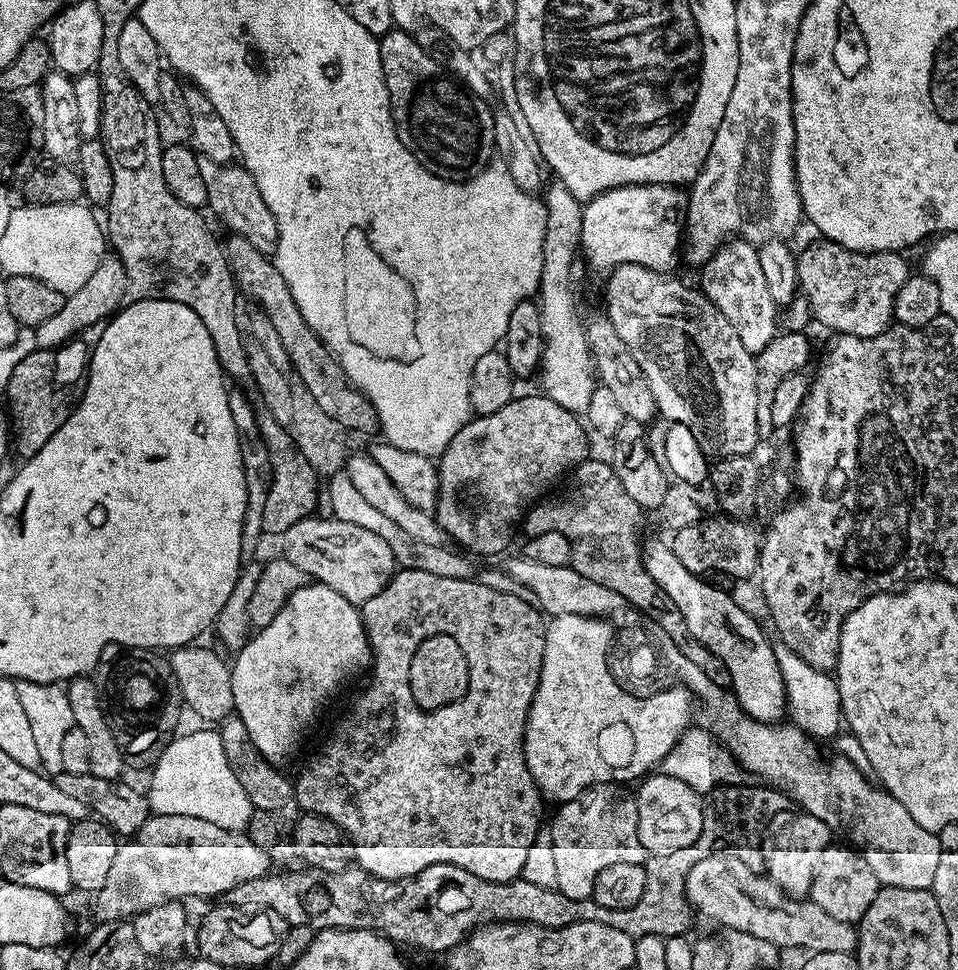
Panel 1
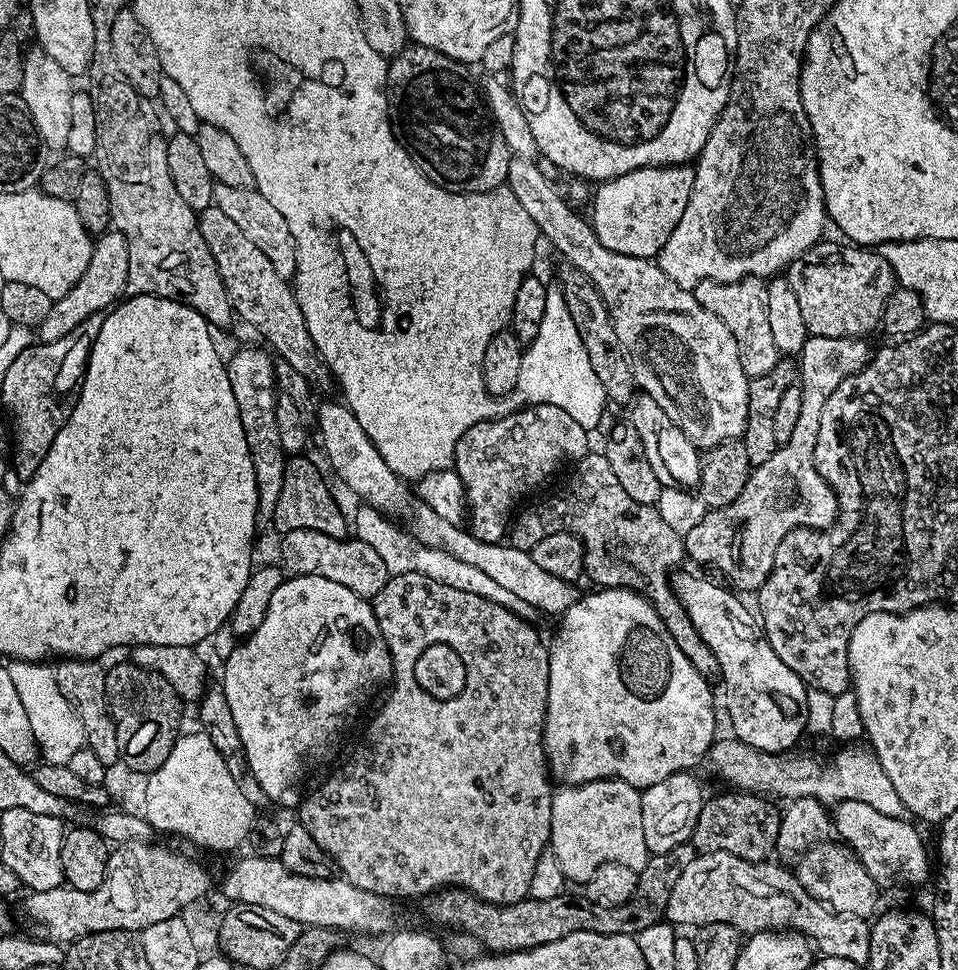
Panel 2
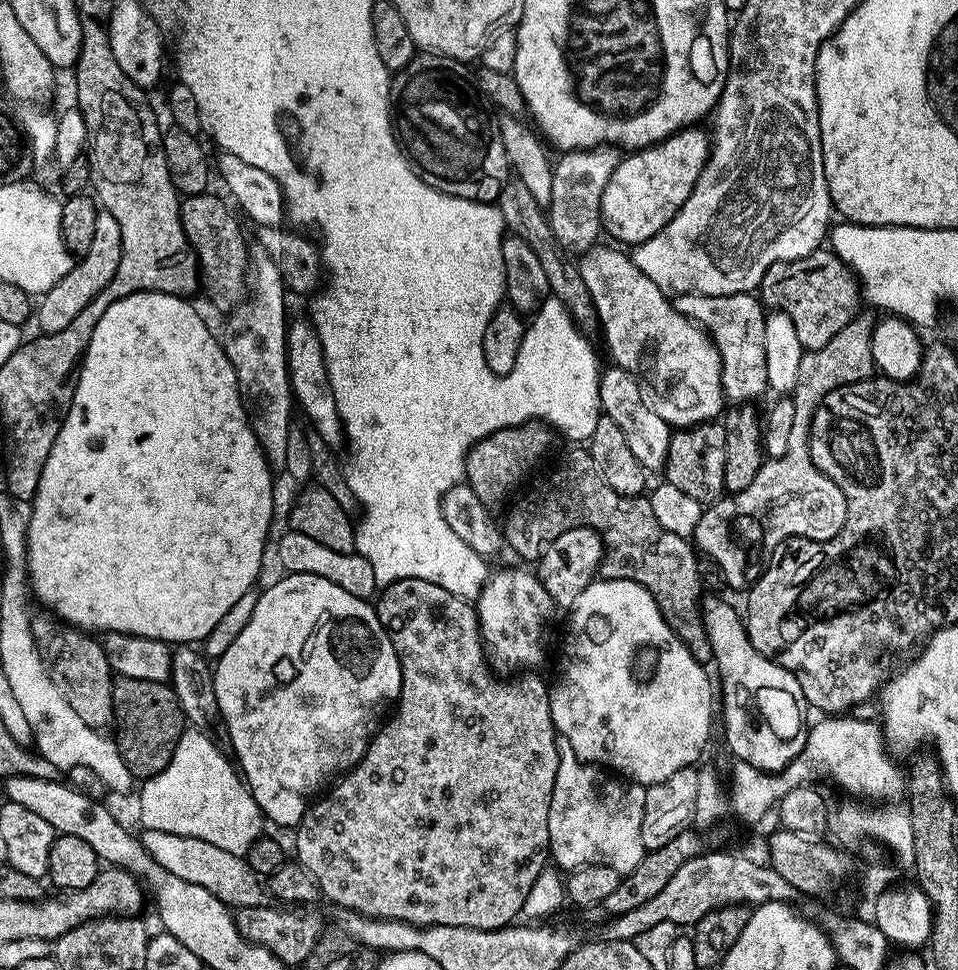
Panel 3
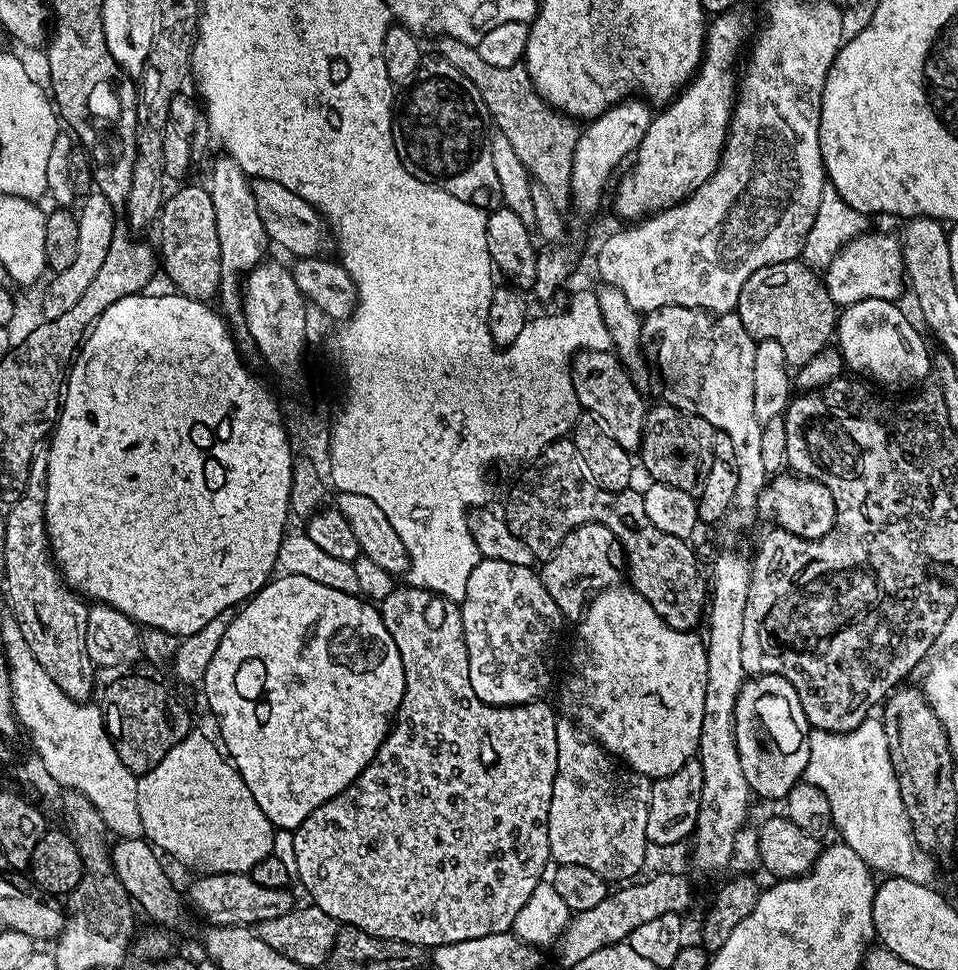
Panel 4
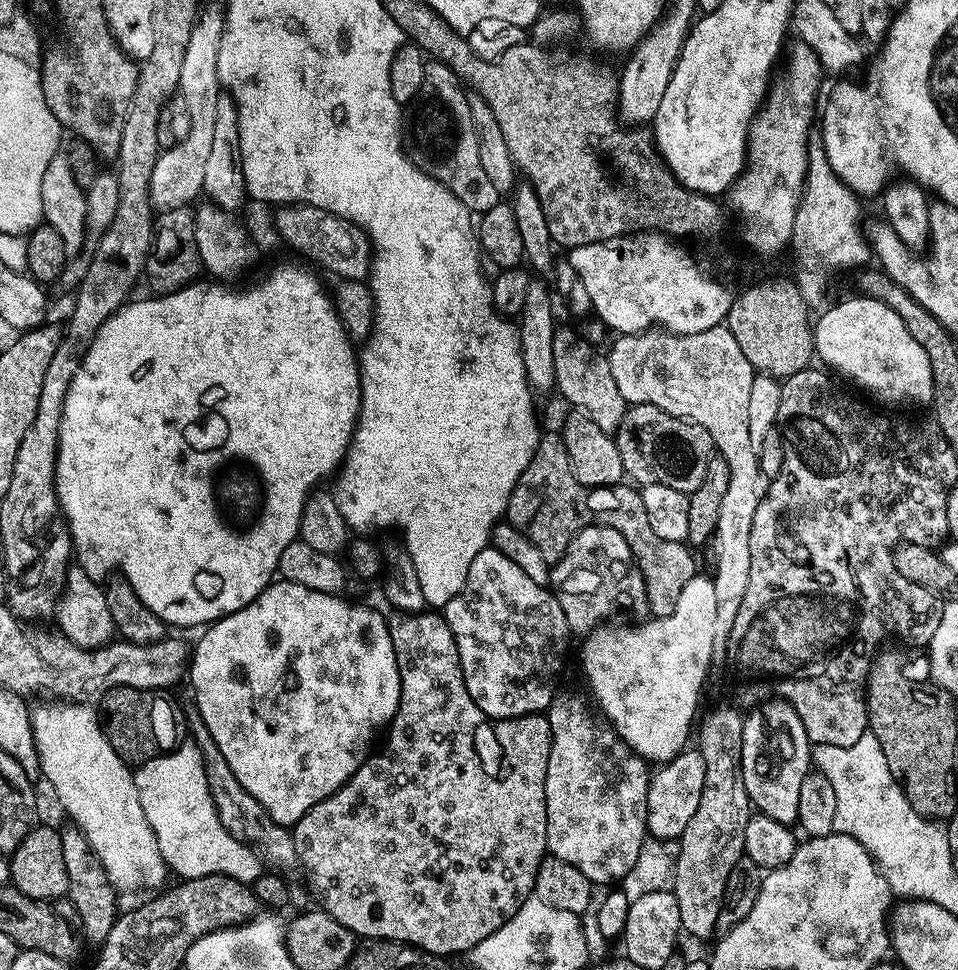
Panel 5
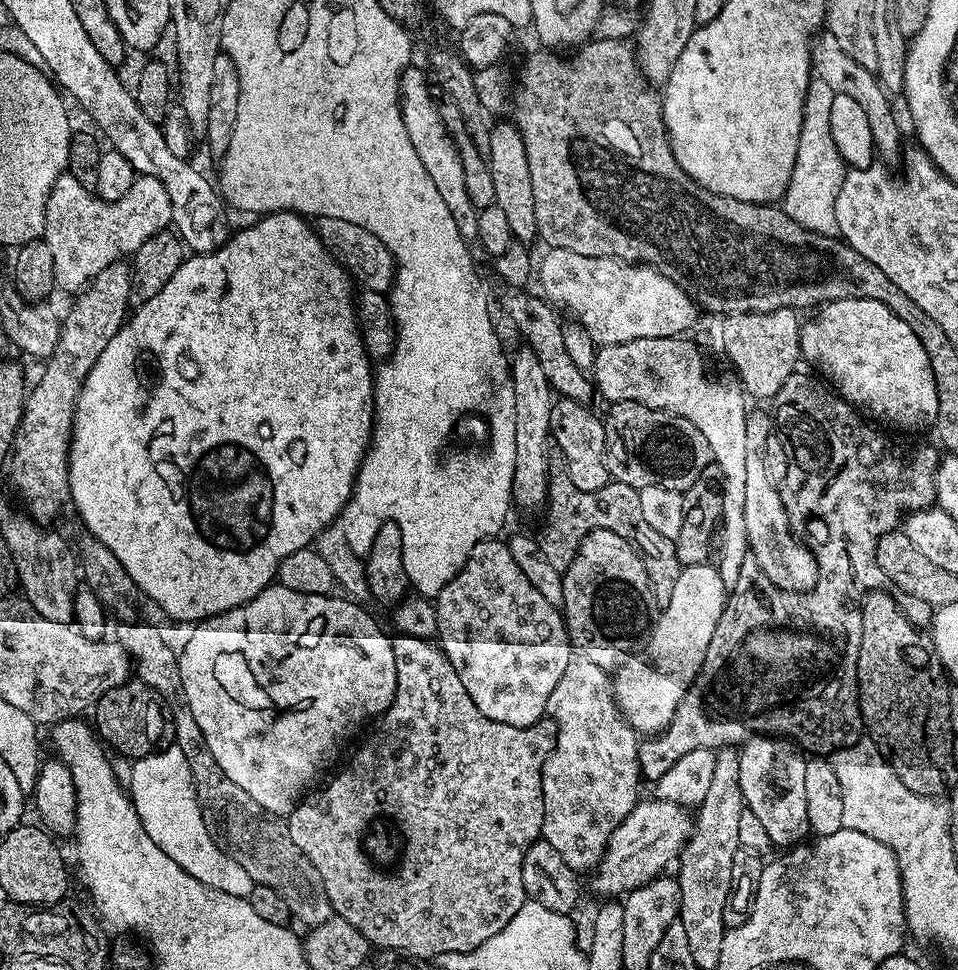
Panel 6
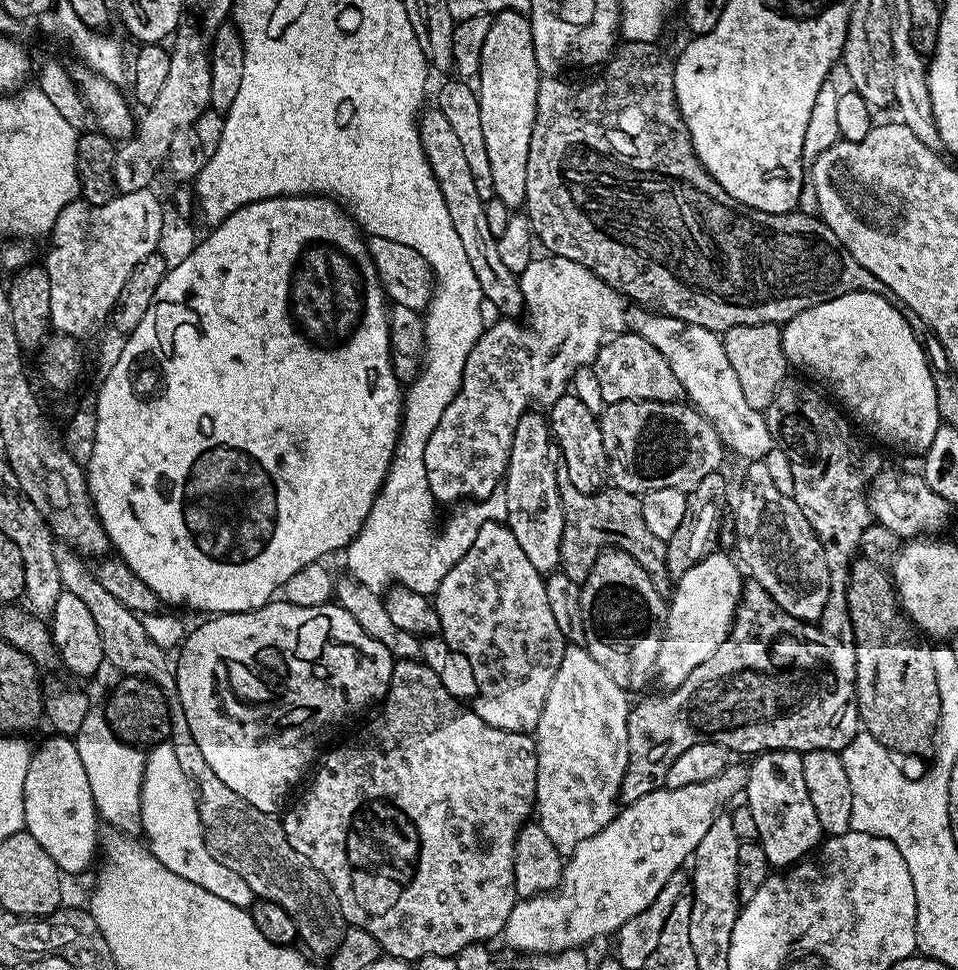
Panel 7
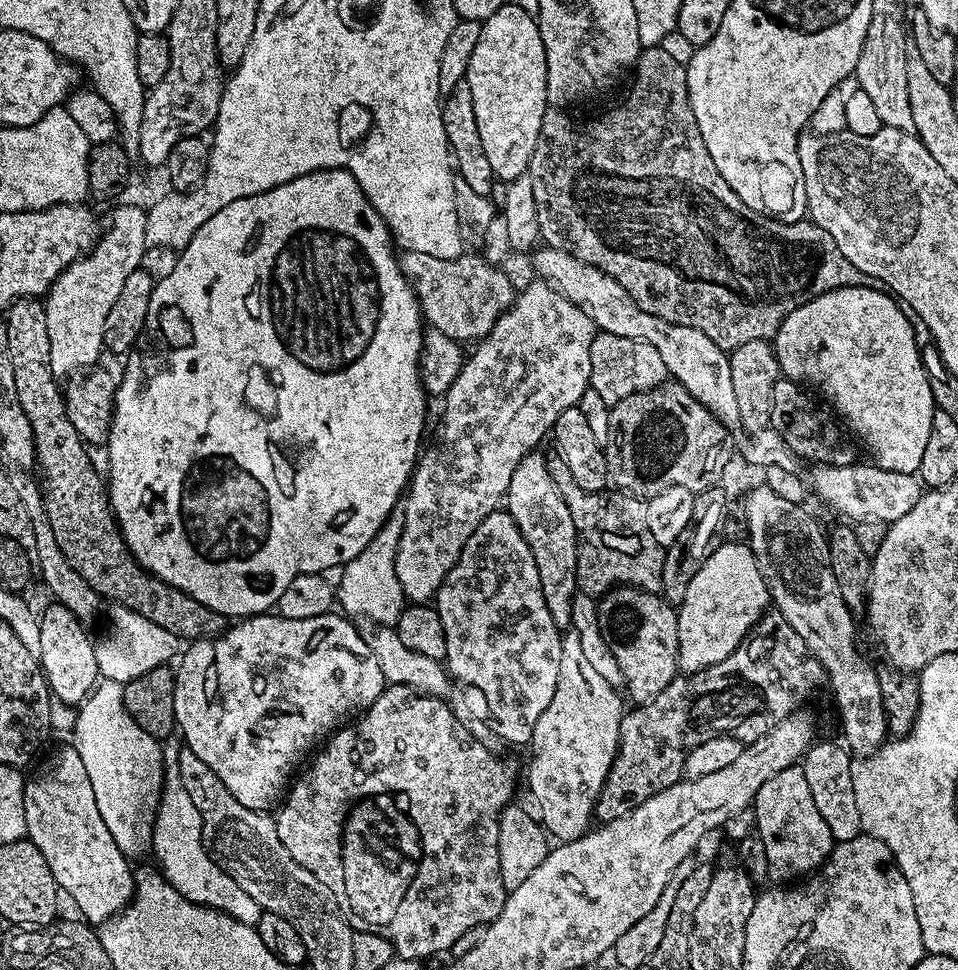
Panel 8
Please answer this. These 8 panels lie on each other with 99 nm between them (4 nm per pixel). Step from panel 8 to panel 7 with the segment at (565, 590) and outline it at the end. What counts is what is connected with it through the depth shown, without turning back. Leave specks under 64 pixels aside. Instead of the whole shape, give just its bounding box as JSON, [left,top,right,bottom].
[502,410,564,574]

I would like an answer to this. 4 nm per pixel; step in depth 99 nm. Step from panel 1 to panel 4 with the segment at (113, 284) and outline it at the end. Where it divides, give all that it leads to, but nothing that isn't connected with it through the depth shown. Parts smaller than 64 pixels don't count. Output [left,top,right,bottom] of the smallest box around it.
[44,190,117,320]

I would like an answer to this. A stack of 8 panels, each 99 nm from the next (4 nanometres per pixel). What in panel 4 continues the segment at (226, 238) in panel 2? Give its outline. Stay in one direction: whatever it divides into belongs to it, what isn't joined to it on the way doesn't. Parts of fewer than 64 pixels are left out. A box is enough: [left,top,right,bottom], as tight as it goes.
[158,183,220,301]

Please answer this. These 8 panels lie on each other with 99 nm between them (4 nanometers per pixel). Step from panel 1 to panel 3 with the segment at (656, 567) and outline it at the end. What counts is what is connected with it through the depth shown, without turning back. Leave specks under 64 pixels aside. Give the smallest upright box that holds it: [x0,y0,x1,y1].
[702,599,810,772]

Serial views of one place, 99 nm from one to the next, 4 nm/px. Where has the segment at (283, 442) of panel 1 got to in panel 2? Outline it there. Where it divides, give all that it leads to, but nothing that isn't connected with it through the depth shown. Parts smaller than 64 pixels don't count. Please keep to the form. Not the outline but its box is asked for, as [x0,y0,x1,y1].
[271,454,350,539]

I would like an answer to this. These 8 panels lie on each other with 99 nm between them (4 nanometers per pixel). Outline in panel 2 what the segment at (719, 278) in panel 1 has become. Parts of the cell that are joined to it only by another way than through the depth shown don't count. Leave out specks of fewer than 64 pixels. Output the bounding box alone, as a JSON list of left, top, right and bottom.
[691,276,782,378]

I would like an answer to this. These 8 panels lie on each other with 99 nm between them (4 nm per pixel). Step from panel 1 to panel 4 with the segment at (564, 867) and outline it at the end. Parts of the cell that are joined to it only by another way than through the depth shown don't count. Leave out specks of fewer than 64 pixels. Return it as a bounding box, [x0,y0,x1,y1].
[548,719,653,882]

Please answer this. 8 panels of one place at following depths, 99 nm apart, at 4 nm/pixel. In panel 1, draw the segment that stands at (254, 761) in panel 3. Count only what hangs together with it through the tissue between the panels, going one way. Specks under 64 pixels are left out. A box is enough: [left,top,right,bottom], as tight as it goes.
[230,582,372,766]

